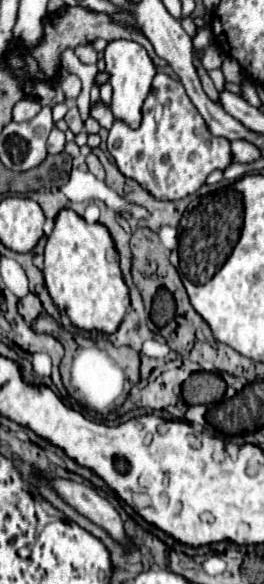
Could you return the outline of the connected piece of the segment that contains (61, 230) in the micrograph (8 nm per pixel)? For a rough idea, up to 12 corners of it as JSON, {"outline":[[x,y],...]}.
{"outline":[[56,215],[44,281],[72,325],[114,333],[130,307],[110,231]]}

